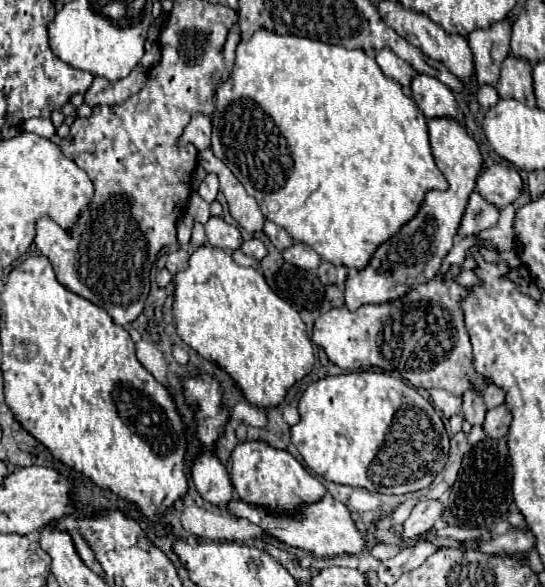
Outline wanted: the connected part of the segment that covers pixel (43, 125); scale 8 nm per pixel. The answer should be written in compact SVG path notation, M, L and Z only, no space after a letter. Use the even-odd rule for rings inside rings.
M31 118L31 120L23 122L21 130L23 132L33 132L33 134L43 136L43 138L51 138L55 134L55 126L51 124L51 120L45 120L45 118Z

